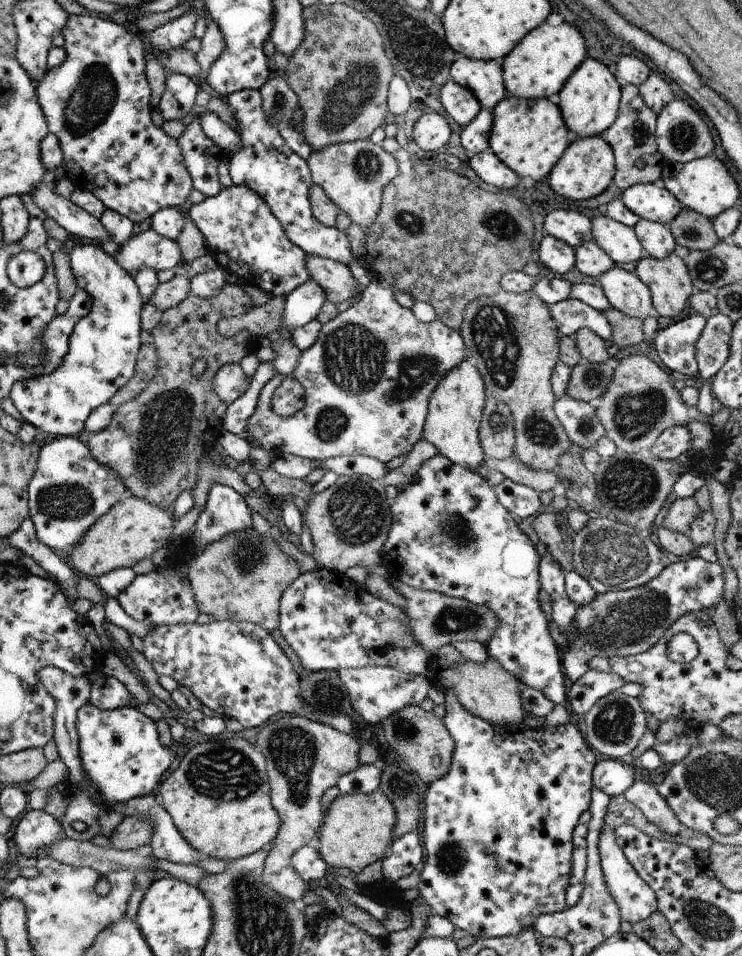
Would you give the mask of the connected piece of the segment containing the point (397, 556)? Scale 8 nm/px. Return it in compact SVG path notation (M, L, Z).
M440 453L423 462L418 468L421 477L402 489L391 485L385 488L391 508L392 524L384 544L382 565L390 577L418 590L434 591L452 598L464 598L474 604L488 606L500 626L486 642L489 658L494 658L524 685L539 690L555 705L567 699L567 684L561 662L561 650L556 646L546 614L540 608L538 596L539 564L542 550L518 527L519 519L500 504L483 471L460 466Z

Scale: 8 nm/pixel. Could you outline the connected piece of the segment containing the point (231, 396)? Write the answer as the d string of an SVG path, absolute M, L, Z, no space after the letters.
M239 364L222 366L215 376L215 390L224 402L234 402L250 388L252 376L247 377Z

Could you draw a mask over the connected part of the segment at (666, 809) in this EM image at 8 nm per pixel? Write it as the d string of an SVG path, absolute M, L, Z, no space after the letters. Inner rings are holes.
M634 781L634 784L623 792L623 795L630 804L634 804L640 810L644 820L648 820L661 831L675 835L682 828L678 817L657 791L656 786L643 781Z

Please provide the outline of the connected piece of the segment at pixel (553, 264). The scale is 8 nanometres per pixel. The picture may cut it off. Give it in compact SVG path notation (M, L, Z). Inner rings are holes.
M550 235L540 242L538 257L546 268L549 268L556 274L570 272L576 262L575 249Z

